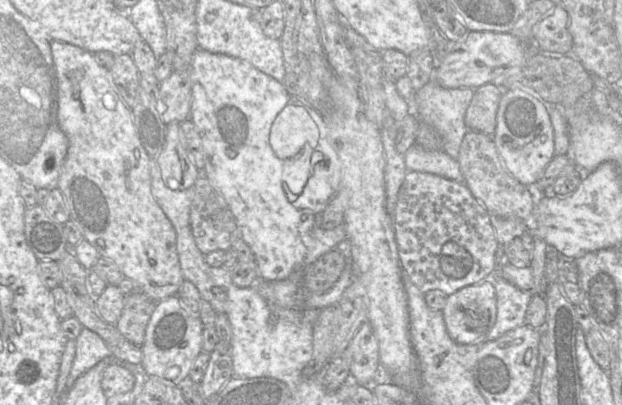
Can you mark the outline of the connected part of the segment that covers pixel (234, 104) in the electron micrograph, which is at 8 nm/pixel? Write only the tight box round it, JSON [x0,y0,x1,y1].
[189,48,317,281]

